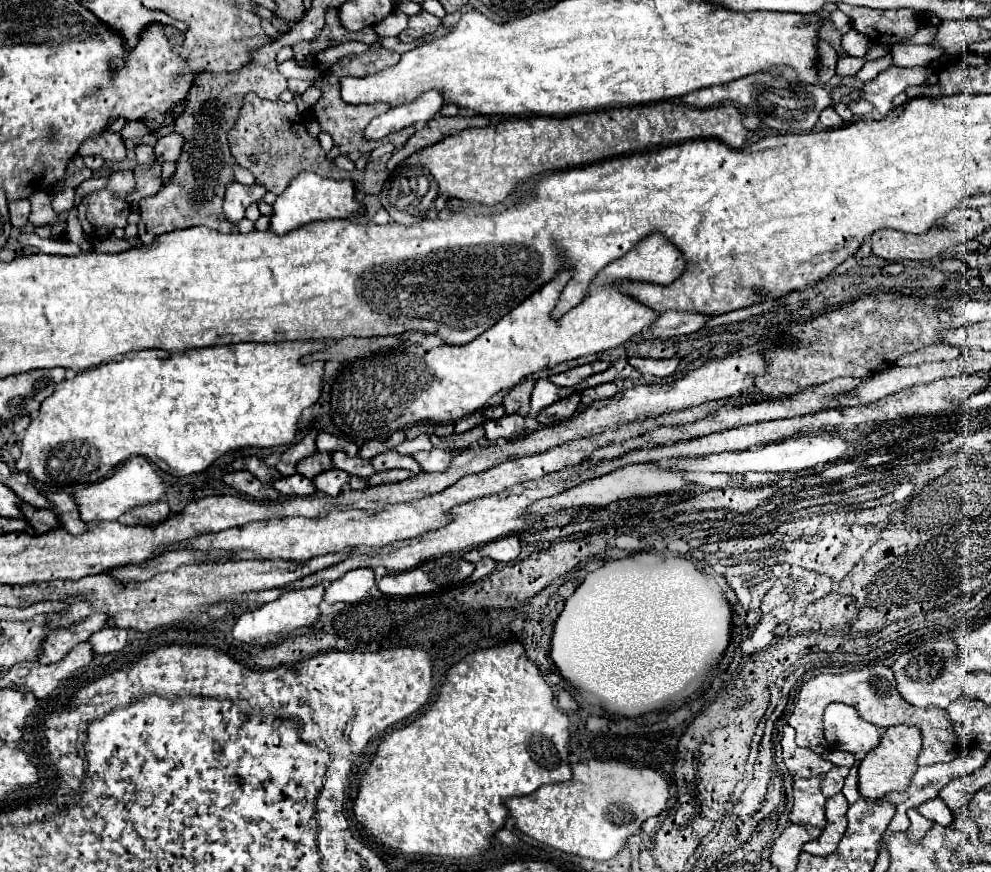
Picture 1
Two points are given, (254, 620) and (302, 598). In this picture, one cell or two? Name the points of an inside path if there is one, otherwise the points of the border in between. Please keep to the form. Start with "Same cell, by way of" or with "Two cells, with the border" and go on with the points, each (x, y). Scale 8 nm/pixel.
Same cell, by way of (278, 610)

